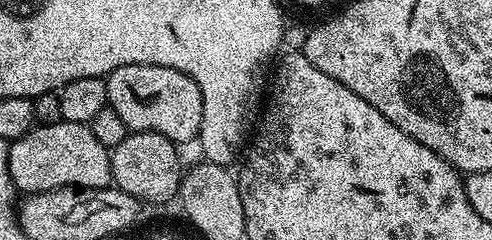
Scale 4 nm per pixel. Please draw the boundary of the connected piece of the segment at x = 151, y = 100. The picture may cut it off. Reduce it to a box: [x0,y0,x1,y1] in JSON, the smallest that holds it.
[105,65,202,145]

